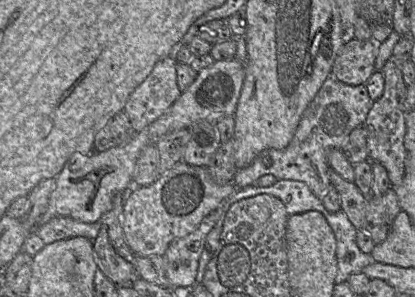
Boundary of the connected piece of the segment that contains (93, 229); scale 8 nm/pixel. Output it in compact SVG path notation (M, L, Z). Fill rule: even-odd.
M54 217L39 224L35 232L45 245L73 237L84 237L93 241L100 231L100 221L85 223L70 217Z

